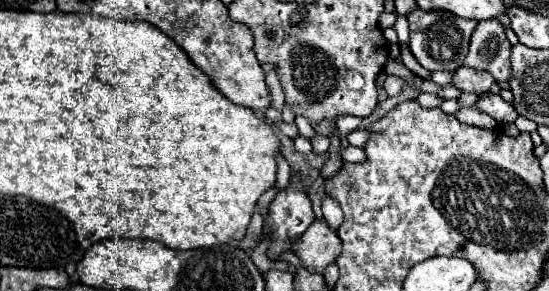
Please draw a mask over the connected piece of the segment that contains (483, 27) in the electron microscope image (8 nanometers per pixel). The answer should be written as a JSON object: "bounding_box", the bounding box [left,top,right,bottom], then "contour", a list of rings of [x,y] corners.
{"bounding_box":[465,20,511,82],"contour":[[[499,20],[479,22],[471,34],[469,54],[465,64],[477,70],[487,70],[497,82],[507,82],[511,74],[511,44]]]}

